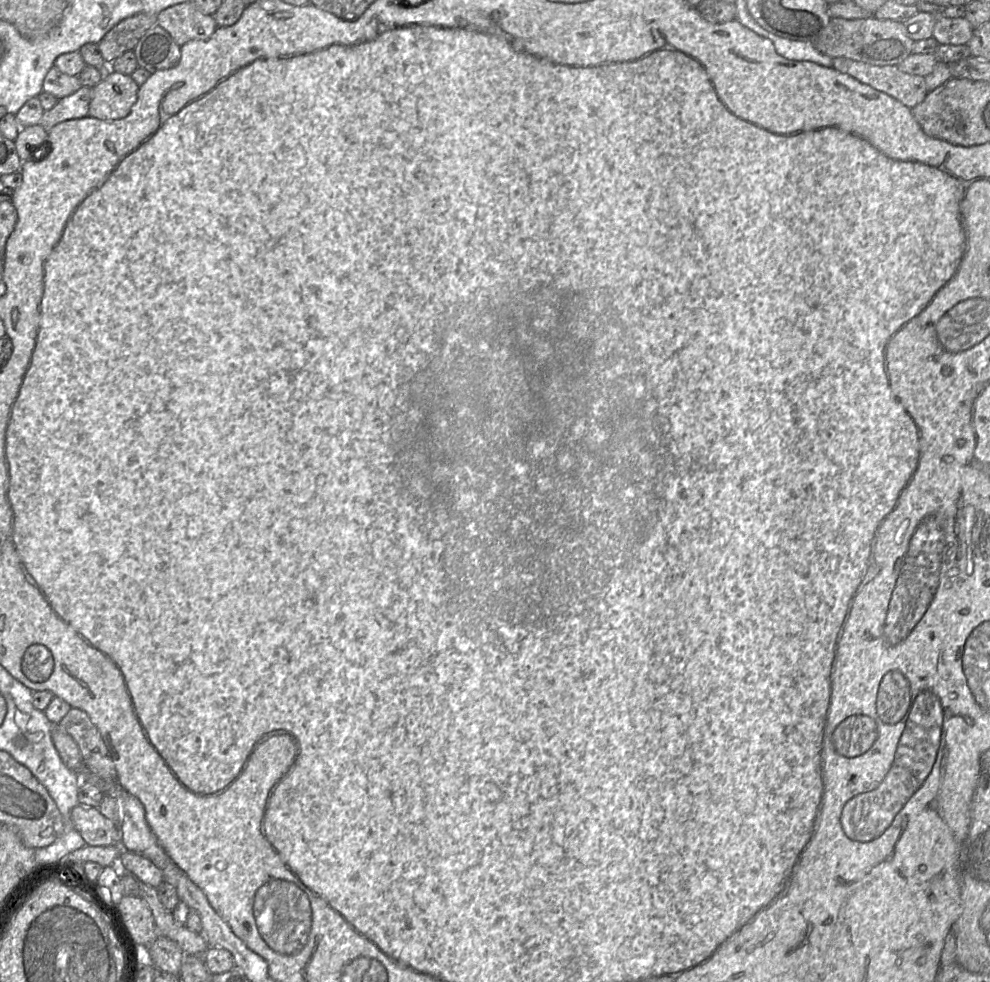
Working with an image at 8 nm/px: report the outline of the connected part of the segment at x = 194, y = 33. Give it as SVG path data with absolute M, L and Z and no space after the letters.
M192 1L170 6L157 14L157 24L182 46L192 40L207 40L218 28L213 16L202 13Z

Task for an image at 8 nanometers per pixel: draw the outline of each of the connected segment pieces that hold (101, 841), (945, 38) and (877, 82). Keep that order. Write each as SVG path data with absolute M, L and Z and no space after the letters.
M78 804L71 812L71 820L86 845L120 845L120 824L106 818L98 808Z
M942 14L935 16L932 38L942 45L966 45L973 35L971 24L964 18L947 18Z
M840 57L833 59L832 67L888 94L909 109L923 102L928 94L924 77L907 74L897 66L873 66Z

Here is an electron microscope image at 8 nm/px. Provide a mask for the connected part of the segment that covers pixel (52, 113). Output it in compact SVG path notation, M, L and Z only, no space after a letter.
M82 86L75 93L61 98L50 110L44 111L40 124L49 131L60 122L89 116L92 87Z

